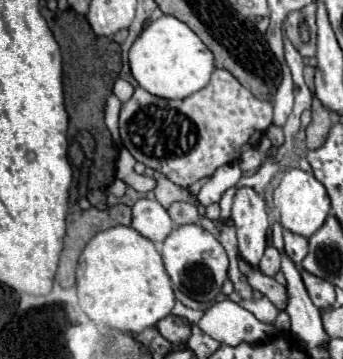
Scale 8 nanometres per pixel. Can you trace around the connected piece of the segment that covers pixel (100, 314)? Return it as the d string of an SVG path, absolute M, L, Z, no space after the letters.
M129 226L99 232L85 246L77 266L77 292L83 312L109 328L139 334L171 314L175 294L157 246Z

